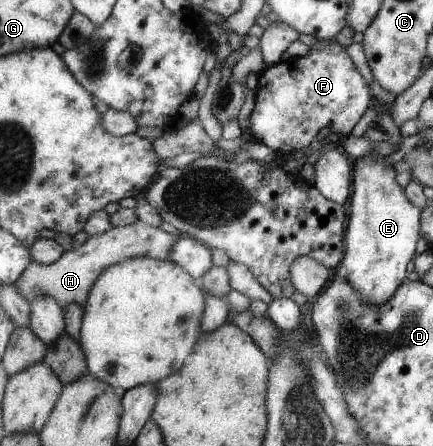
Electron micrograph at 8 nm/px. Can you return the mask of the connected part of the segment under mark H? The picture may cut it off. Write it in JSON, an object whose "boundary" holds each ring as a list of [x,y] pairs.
{"boundary":[[[141,221],[124,227],[113,227],[108,233],[91,236],[91,240],[82,247],[67,251],[65,256],[52,265],[44,265],[35,259],[23,278],[16,283],[23,295],[31,302],[40,295],[54,296],[66,308],[74,302],[86,306],[90,292],[97,285],[98,278],[116,262],[131,257],[151,257],[165,260],[171,256],[173,247],[183,234],[173,236],[158,227],[147,226]]]}

